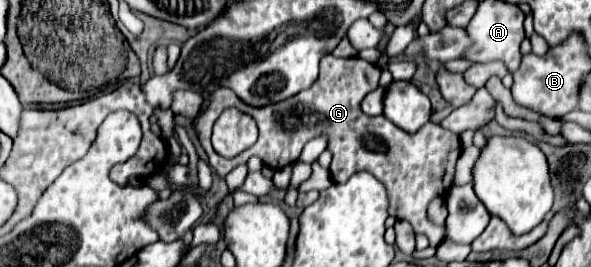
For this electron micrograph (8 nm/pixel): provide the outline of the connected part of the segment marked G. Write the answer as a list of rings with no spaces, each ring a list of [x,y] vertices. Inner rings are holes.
[[[324,55],[320,59],[320,75],[312,83],[310,89],[304,89],[284,101],[266,105],[266,107],[252,107],[246,105],[232,89],[216,89],[212,93],[212,101],[208,111],[198,119],[198,135],[200,143],[208,155],[208,165],[220,175],[228,175],[240,163],[246,163],[244,157],[226,159],[220,157],[210,143],[212,125],[220,117],[220,113],[228,107],[238,107],[240,111],[254,115],[260,135],[254,145],[254,155],[262,159],[272,171],[286,167],[288,163],[296,161],[300,149],[314,139],[316,135],[324,135],[328,139],[328,151],[332,151],[332,181],[344,183],[350,175],[358,171],[372,173],[382,185],[386,185],[388,193],[388,213],[396,219],[404,219],[412,225],[414,233],[424,233],[430,239],[430,245],[436,247],[444,237],[444,227],[434,225],[426,217],[428,203],[432,197],[444,197],[446,191],[452,187],[454,165],[460,157],[460,139],[456,133],[442,129],[440,125],[422,127],[418,133],[408,135],[392,125],[384,115],[368,117],[360,111],[360,101],[366,93],[374,91],[380,81],[380,67],[368,63],[360,57],[338,59],[332,55]]]

